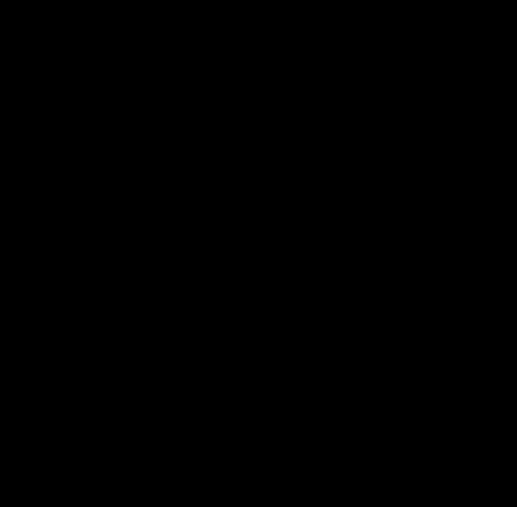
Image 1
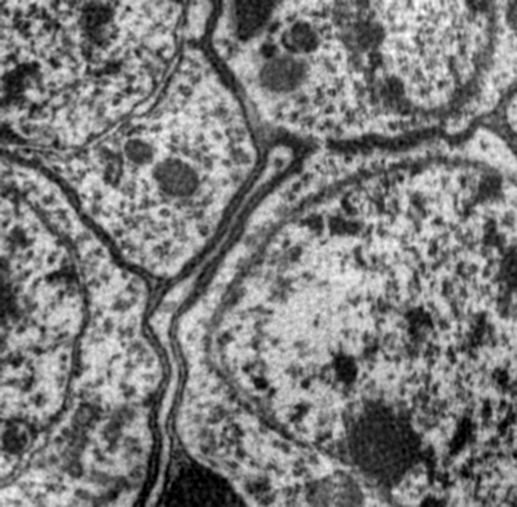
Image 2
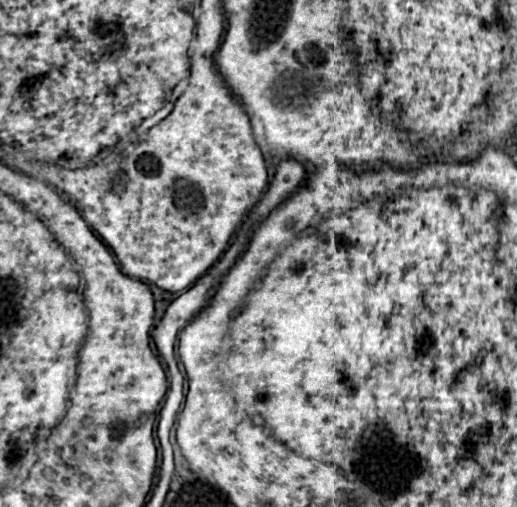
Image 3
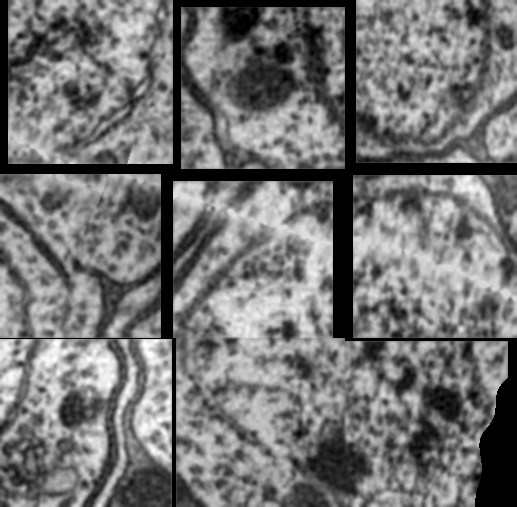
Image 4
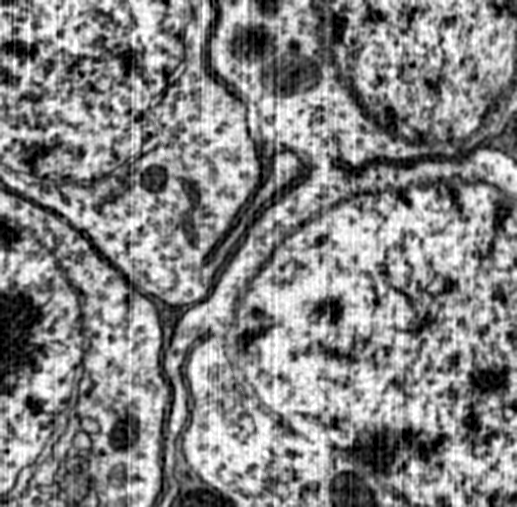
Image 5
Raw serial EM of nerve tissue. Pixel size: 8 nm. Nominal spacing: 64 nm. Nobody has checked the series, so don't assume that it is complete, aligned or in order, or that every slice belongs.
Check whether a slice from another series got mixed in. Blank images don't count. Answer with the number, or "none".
none

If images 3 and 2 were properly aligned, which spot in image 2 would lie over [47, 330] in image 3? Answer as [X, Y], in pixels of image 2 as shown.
[43, 320]

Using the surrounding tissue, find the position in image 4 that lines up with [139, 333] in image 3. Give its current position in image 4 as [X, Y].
[87, 325]

